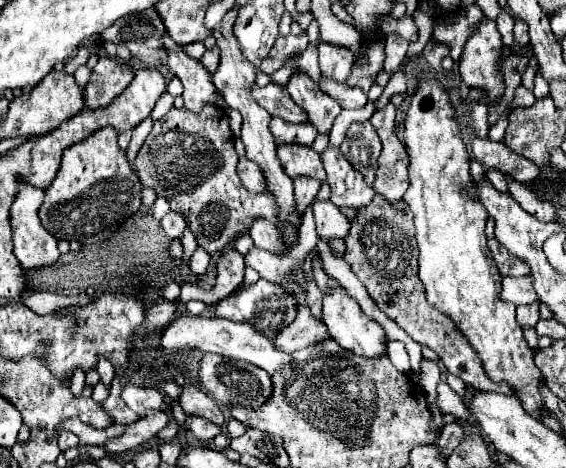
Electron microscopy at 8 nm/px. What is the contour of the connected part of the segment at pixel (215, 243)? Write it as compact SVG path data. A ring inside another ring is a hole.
M173 107L155 121L135 157L135 169L145 187L155 189L157 195L169 201L171 211L185 217L199 247L211 255L219 255L221 249L227 249L239 235L247 233L251 223L259 217L273 223L281 231L281 237L291 243L297 229L291 223L281 221L279 207L269 191L251 193L241 185L237 161L239 157L233 147L229 119L223 111L219 113L219 107L207 107L201 113Z

